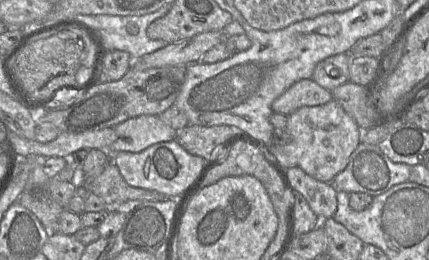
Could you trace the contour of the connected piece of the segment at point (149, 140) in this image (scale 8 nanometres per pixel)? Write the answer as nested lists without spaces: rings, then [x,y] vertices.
[[[140,115],[113,127],[117,139],[108,153],[138,153],[149,146],[176,139],[177,130],[165,124],[158,115]]]

